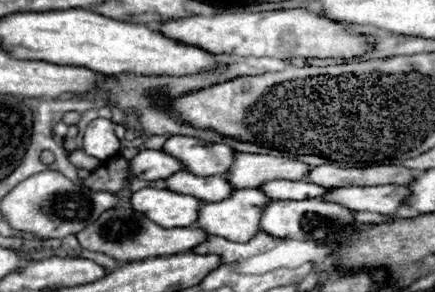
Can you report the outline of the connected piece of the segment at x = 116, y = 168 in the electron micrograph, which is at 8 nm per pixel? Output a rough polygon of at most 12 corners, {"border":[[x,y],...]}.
{"border":[[123,156],[103,162],[83,182],[91,190],[119,192],[127,178]]}

